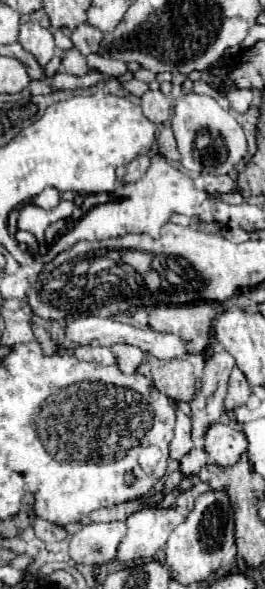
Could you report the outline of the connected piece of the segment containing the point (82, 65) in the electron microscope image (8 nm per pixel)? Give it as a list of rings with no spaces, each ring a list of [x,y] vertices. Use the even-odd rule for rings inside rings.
[[[76,48],[64,52],[62,58],[62,70],[74,76],[84,76],[88,72],[88,64],[86,64],[86,56],[82,56]]]

